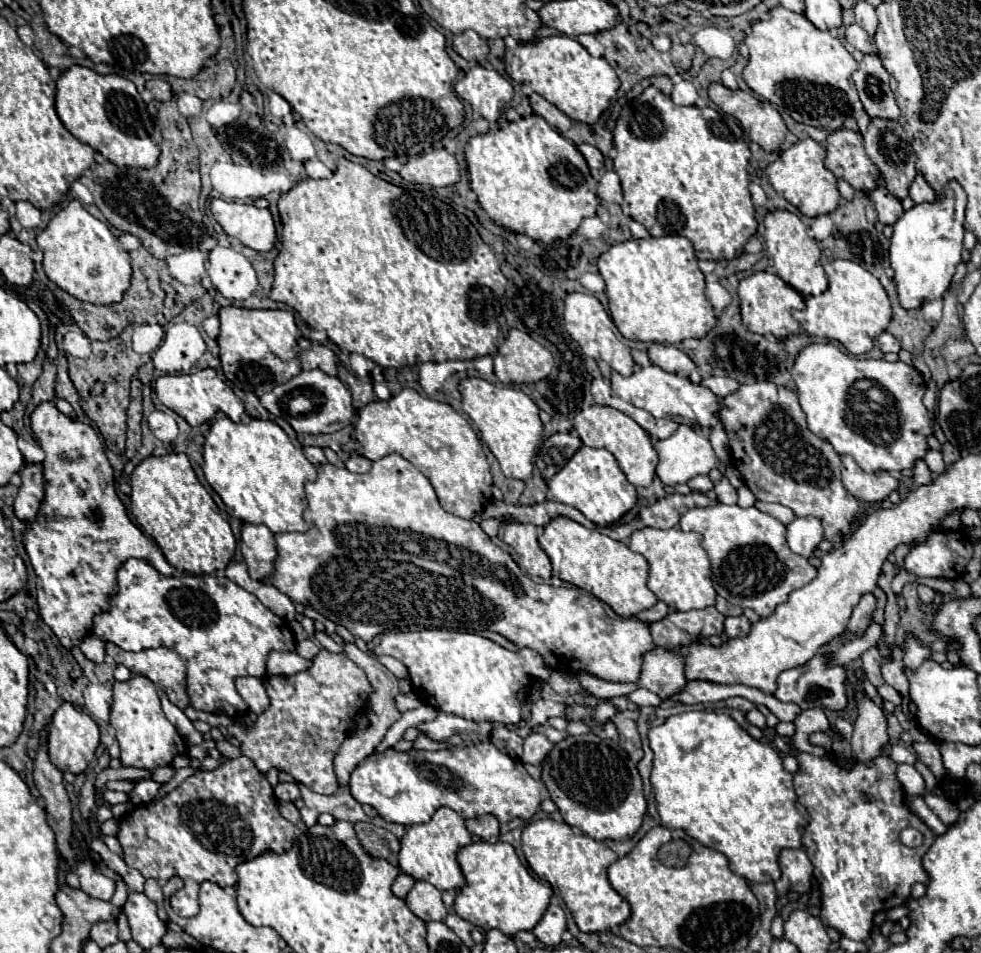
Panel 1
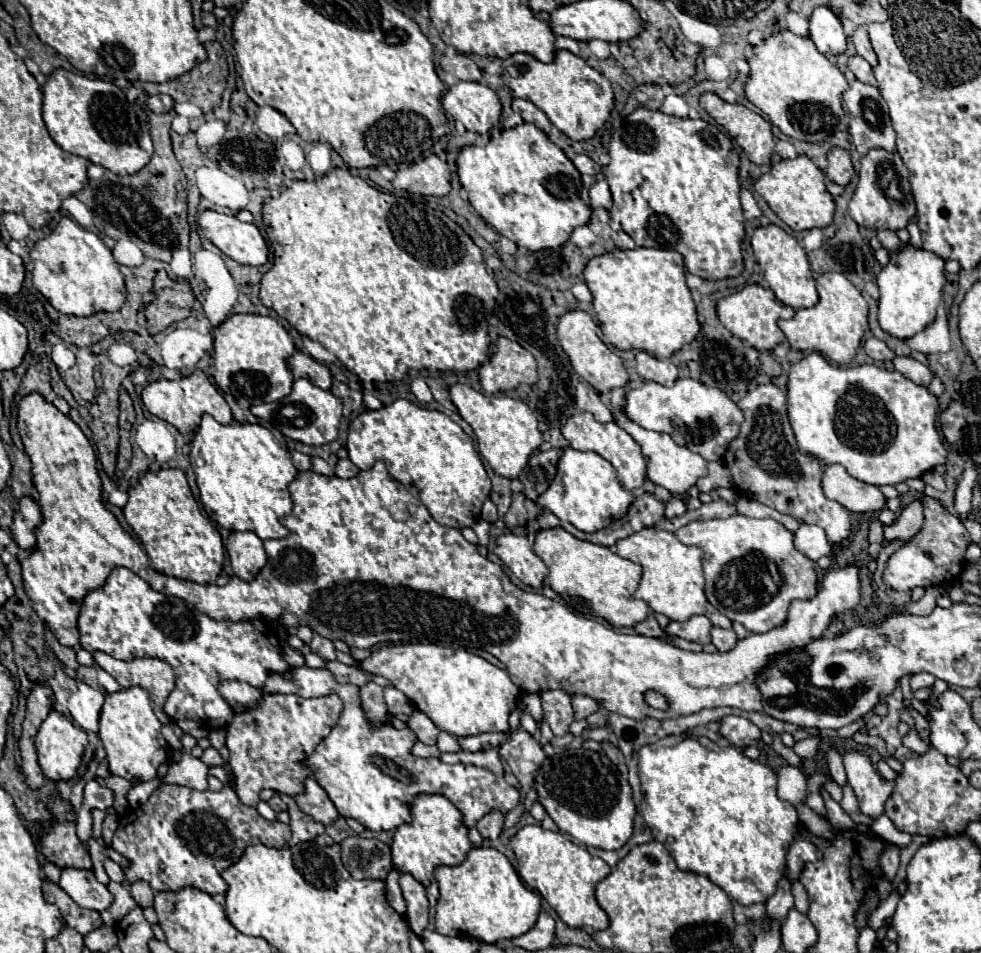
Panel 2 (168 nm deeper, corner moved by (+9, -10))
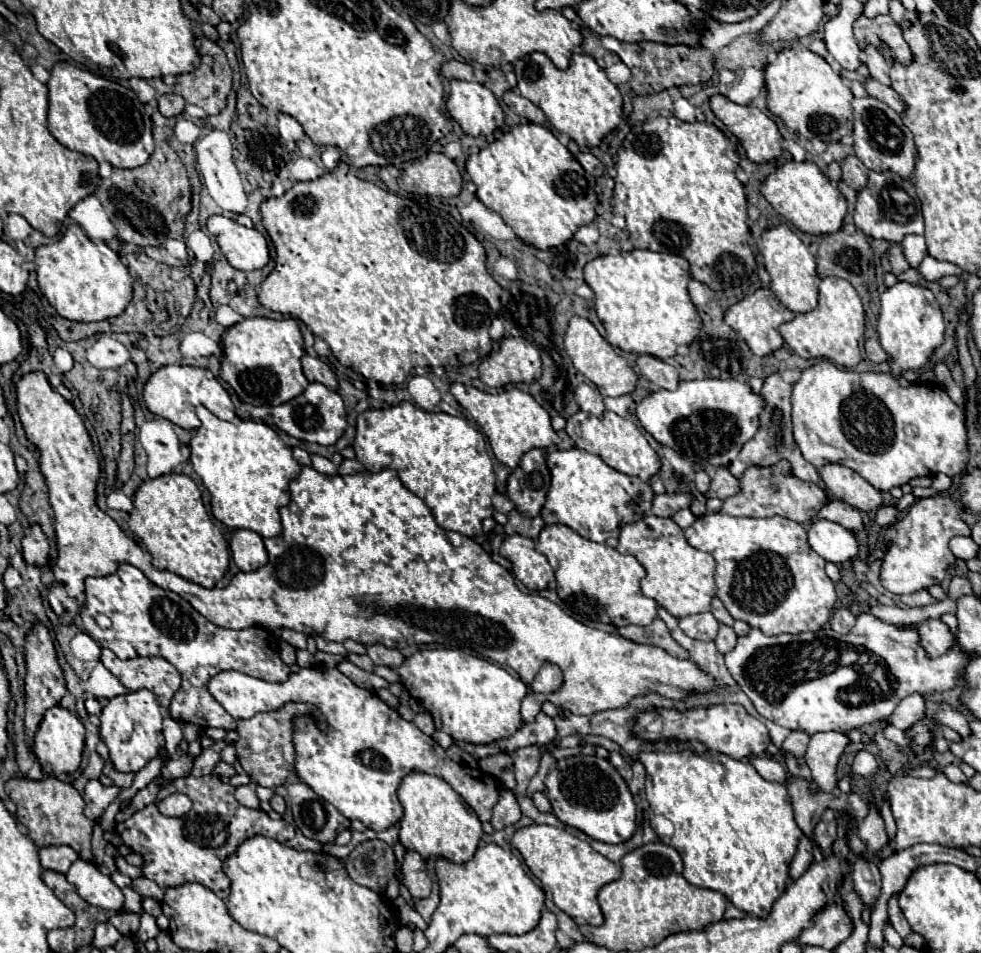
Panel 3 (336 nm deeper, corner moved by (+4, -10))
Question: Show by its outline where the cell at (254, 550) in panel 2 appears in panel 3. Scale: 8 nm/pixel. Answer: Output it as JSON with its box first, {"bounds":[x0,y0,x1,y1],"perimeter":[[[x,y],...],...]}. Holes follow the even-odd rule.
{"bounds":[229,531,267,571],"perimeter":[[[235,531],[229,541],[229,547],[233,561],[241,571],[257,571],[267,563],[267,549],[263,545],[263,537],[255,531]]]}

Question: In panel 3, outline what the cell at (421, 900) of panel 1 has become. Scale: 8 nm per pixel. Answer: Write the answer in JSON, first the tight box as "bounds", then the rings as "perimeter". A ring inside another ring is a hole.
{"bounds":[403,851,431,899],"perimeter":[[[415,851],[405,853],[403,885],[409,889],[413,899],[425,899],[431,895],[431,879],[427,877],[425,861]]]}

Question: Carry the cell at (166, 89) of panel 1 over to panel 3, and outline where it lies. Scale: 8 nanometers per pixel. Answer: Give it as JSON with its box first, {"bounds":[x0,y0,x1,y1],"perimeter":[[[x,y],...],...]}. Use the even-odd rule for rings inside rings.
{"bounds":[159,95,185,117],"perimeter":[[[163,95],[159,97],[159,111],[165,117],[177,117],[183,113],[185,99],[181,95]]]}

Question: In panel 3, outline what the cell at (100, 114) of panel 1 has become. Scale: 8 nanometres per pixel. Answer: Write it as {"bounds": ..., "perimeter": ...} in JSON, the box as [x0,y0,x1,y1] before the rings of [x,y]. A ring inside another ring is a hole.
{"bounds":[47,61,149,169],"perimeter":[[[63,61],[55,63],[55,67],[51,69],[47,89],[49,131],[63,147],[83,155],[91,155],[99,163],[107,161],[113,167],[121,169],[135,169],[147,163],[149,153],[141,143],[141,103],[131,89]]]}

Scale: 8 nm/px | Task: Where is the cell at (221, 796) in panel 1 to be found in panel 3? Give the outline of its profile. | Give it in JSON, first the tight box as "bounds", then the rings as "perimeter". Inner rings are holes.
{"bounds":[117,775,295,891],"perimeter":[[[215,775],[181,777],[163,787],[157,799],[165,799],[171,793],[185,793],[193,801],[193,809],[183,817],[165,817],[151,803],[137,811],[133,817],[117,825],[117,833],[133,853],[143,857],[143,875],[155,881],[161,889],[179,887],[185,883],[201,883],[211,891],[229,889],[229,877],[223,873],[223,861],[237,851],[237,847],[255,835],[263,835],[285,843],[295,837],[295,827],[287,821],[271,819],[261,809],[249,809],[237,803],[233,787],[221,783]]]}

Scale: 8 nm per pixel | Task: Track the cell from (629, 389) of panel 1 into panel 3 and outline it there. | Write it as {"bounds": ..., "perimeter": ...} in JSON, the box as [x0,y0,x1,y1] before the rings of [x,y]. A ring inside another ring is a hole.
{"bounds":[637,379,761,467],"perimeter":[[[701,379],[681,381],[675,391],[659,389],[649,393],[637,407],[637,419],[647,433],[687,461],[727,467],[755,435],[761,407],[761,397],[751,393],[747,383],[735,379]]]}

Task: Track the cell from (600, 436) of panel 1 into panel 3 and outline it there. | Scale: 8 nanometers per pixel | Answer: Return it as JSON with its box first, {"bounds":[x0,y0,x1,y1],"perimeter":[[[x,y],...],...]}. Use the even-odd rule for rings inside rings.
{"bounds":[565,411,661,481],"perimeter":[[[577,411],[575,415],[571,415],[567,419],[565,431],[575,441],[575,447],[599,455],[609,467],[613,467],[625,475],[635,475],[641,481],[649,481],[661,467],[661,461],[659,461],[657,453],[653,451],[653,447],[647,443],[645,435],[635,427],[635,423],[619,417],[617,413],[605,411],[603,419],[599,419],[585,411]]]}

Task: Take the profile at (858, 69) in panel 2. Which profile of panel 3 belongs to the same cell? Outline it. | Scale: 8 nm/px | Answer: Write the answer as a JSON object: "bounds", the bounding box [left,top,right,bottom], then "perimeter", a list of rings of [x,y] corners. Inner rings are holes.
{"bounds":[863,77,905,113],"perimeter":[[[867,77],[863,85],[865,85],[865,89],[867,89],[867,93],[869,93],[871,97],[875,97],[875,99],[887,103],[887,105],[889,105],[891,109],[895,109],[897,113],[901,113],[901,111],[905,109],[905,103],[901,101],[901,97],[895,93],[893,87],[887,87],[887,85],[879,83],[879,81],[873,79],[873,77]]]}

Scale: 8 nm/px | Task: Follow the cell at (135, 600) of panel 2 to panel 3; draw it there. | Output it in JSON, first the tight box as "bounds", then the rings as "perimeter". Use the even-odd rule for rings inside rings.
{"bounds":[77,563,289,731],"perimeter":[[[123,563],[119,565],[117,573],[107,575],[107,577],[89,577],[85,581],[85,595],[87,601],[81,607],[81,613],[77,617],[79,627],[99,645],[99,647],[107,647],[111,649],[119,659],[133,659],[133,657],[163,657],[167,659],[179,673],[181,673],[181,689],[179,693],[173,695],[171,705],[169,705],[169,713],[173,719],[177,721],[185,721],[185,723],[195,723],[199,727],[221,727],[225,731],[235,729],[235,719],[229,717],[229,713],[213,699],[213,695],[207,691],[207,683],[213,675],[225,671],[225,669],[233,669],[233,671],[241,671],[247,673],[251,677],[257,679],[265,679],[265,681],[281,681],[289,677],[289,667],[281,661],[279,657],[279,647],[277,641],[271,641],[271,635],[261,629],[261,627],[249,627],[249,629],[241,629],[241,631],[233,631],[233,629],[223,629],[213,625],[211,621],[207,621],[201,613],[197,613],[185,599],[181,599],[177,593],[165,591],[157,585],[153,585],[137,567]],[[97,613],[105,613],[111,621],[113,627],[103,631],[99,629],[93,621],[93,615]]]}

